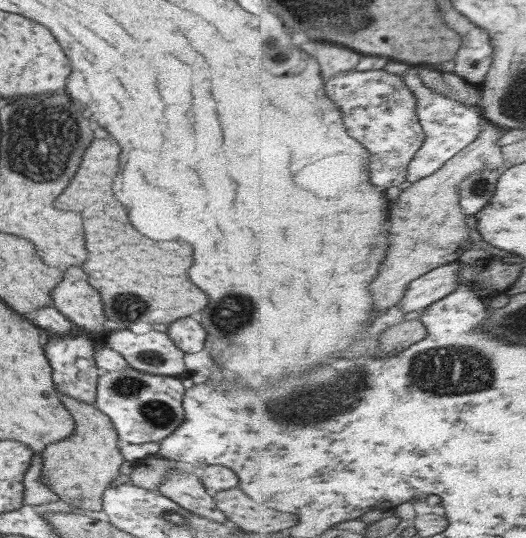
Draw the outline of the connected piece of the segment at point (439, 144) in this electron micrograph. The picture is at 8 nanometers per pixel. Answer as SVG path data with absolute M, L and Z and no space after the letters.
M414 66L409 68L404 80L418 97L420 121L428 133L424 147L420 149L409 168L408 181L414 184L437 173L450 159L477 141L484 130L485 116L481 108L465 105L449 95L437 93L434 89L427 87L419 68Z

